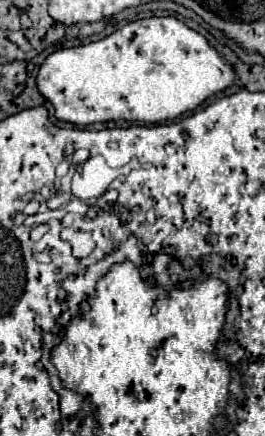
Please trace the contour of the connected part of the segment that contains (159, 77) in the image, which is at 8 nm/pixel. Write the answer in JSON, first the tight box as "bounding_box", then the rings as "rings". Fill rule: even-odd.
{"bounding_box":[37,16,237,124],"rings":[[[173,16],[135,20],[113,32],[111,36],[75,46],[61,48],[49,54],[37,74],[37,90],[53,104],[55,118],[71,124],[93,124],[109,120],[131,120],[131,122],[163,122],[175,120],[185,112],[195,110],[209,96],[223,92],[237,80],[235,68],[203,38],[199,32],[185,26]]]}

